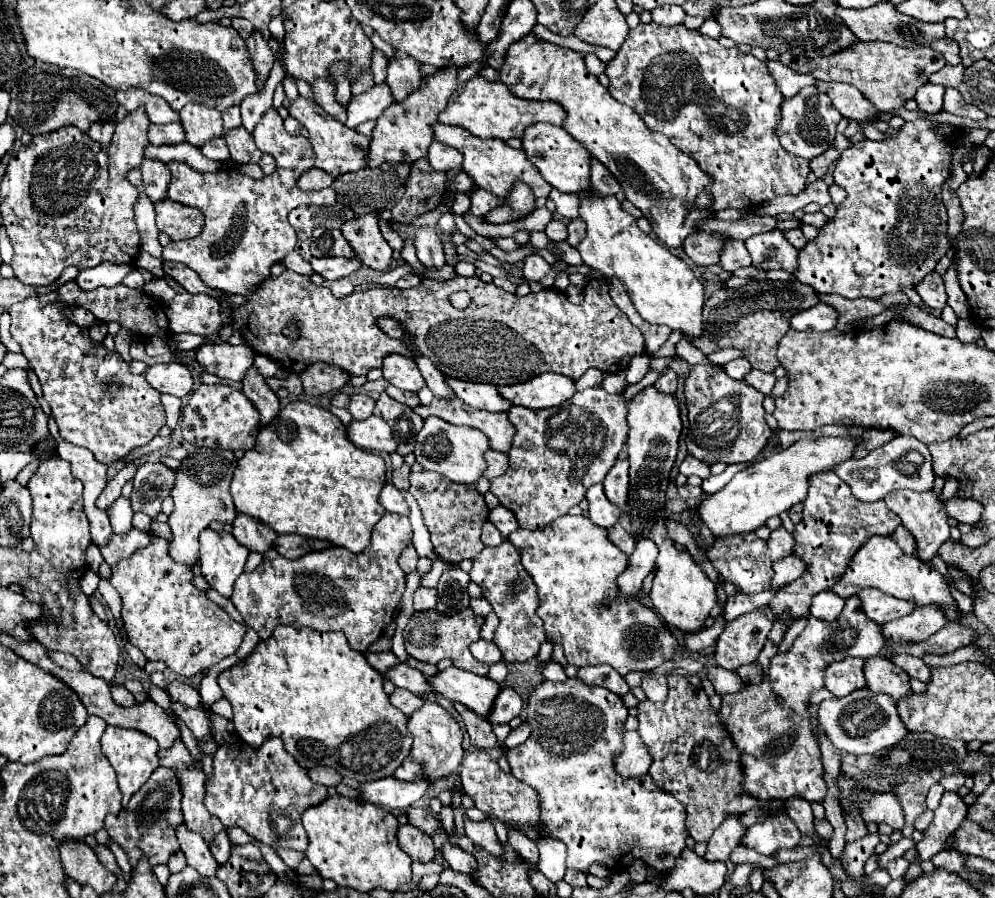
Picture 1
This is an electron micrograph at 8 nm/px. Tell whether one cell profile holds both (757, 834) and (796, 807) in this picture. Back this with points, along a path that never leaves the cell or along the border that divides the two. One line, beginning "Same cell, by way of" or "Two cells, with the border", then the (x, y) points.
Two cells, with the border (786, 812), (791, 817), (791, 820), (793, 820), (794, 824), (796, 824), (802, 836)

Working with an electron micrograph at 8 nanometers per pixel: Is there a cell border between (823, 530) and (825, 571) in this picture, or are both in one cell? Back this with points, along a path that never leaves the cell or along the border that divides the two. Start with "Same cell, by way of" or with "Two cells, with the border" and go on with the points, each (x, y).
Same cell, by way of (827, 551)

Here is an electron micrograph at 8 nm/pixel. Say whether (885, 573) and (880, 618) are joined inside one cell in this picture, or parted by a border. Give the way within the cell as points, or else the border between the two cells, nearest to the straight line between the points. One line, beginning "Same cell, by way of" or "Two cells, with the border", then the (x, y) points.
Two cells, with the border (857, 595), (862, 589), (868, 587), (878, 588), (881, 592), (901, 600), (906, 600), (913, 603), (916, 607)

